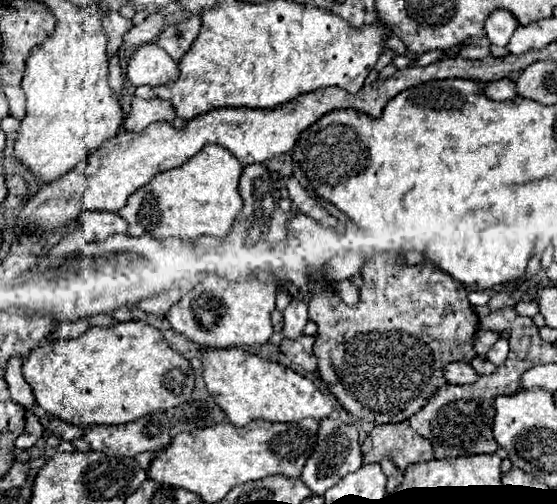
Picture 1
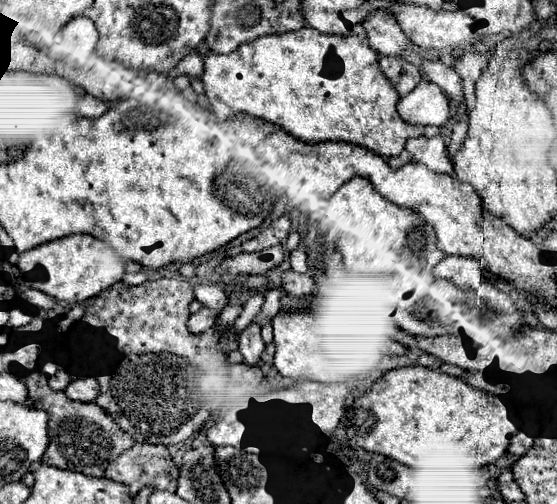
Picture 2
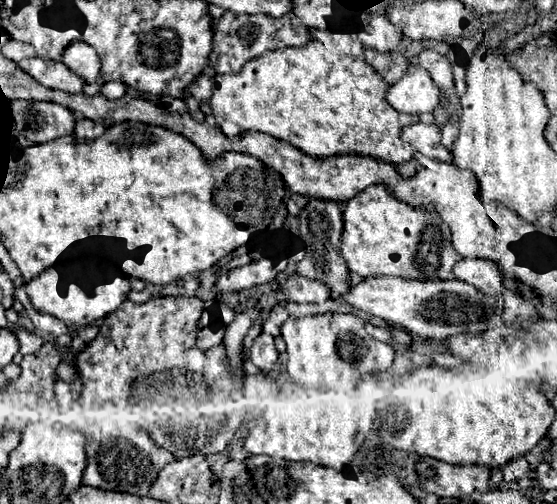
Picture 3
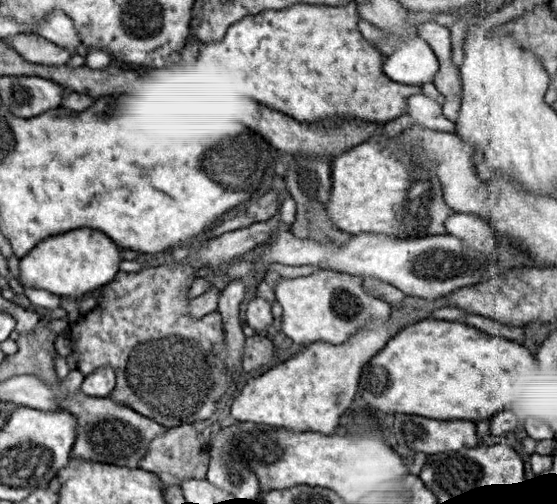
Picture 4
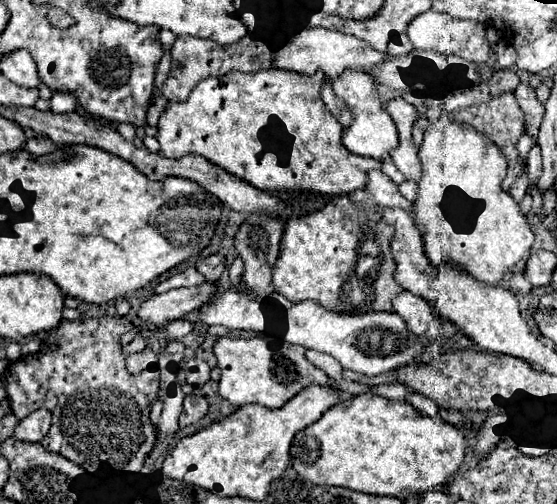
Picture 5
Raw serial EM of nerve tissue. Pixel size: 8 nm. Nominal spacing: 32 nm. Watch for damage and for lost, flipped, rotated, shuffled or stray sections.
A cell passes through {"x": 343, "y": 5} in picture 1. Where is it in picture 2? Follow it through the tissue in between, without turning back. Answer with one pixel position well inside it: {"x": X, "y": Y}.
{"x": 235, "y": 19}

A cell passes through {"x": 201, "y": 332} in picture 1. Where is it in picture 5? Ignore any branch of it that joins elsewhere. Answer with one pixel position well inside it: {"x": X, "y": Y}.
{"x": 263, "y": 371}

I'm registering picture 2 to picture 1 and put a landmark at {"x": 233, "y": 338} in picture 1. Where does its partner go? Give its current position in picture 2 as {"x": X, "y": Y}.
{"x": 313, "y": 374}

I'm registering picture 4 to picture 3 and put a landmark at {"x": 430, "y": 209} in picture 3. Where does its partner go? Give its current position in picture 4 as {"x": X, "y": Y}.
{"x": 419, "y": 165}

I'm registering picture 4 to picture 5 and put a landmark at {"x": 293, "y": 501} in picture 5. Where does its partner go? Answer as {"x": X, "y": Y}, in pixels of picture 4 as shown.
{"x": 365, "y": 432}

